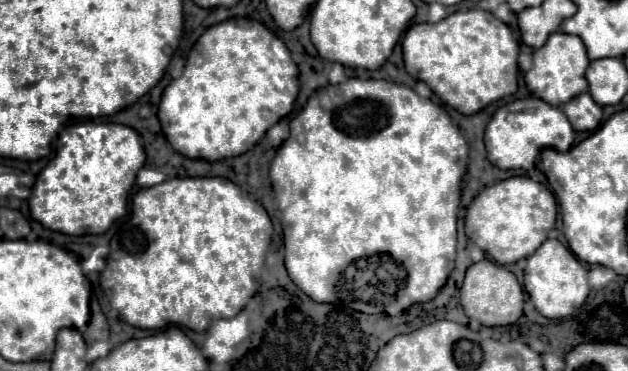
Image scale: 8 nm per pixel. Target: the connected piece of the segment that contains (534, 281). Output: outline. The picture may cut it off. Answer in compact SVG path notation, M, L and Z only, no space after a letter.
M546 239L538 247L538 251L528 257L528 265L524 269L524 287L536 311L548 319L562 319L572 315L590 293L586 267L574 257L568 247L564 247L556 239Z

